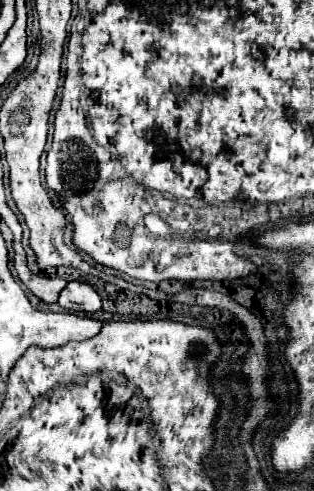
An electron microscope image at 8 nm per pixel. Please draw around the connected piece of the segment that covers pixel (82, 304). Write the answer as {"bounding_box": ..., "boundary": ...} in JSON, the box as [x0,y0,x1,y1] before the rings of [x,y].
{"bounding_box":[59,282,101,312],"boundary":[[[69,282],[59,296],[59,306],[67,312],[97,312],[101,298],[89,284]]]}

